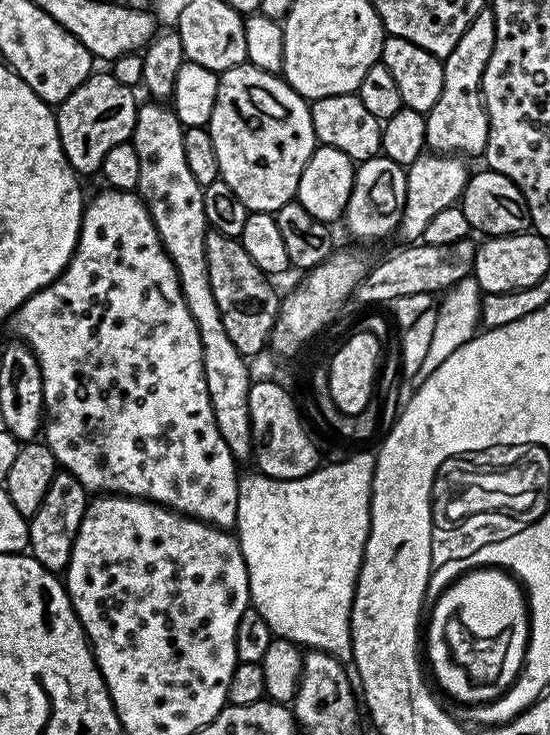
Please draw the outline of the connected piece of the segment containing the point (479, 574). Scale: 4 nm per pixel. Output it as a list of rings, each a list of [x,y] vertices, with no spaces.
[[[481,566],[467,571],[464,575],[457,577],[452,581],[444,593],[438,598],[437,602],[430,609],[430,615],[426,620],[426,660],[432,663],[432,672],[436,675],[436,680],[440,683],[440,688],[448,696],[453,696],[460,706],[470,706],[470,686],[464,682],[462,670],[456,666],[448,666],[448,662],[444,662],[448,658],[448,650],[444,648],[444,636],[442,636],[442,624],[450,622],[450,614],[456,612],[456,602],[460,606],[462,612],[462,620],[464,624],[476,632],[476,634],[484,634],[484,610],[492,610],[484,606],[484,596],[488,596],[488,600],[492,596],[496,596],[496,592],[514,592],[508,602],[508,616],[506,622],[514,626],[512,632],[512,640],[510,640],[510,648],[506,654],[506,662],[504,662],[504,676],[502,676],[502,689],[498,688],[498,694],[503,697],[509,691],[513,684],[516,683],[522,676],[524,671],[524,655],[528,653],[528,625],[530,623],[528,618],[528,610],[522,610],[522,601],[526,598],[518,598],[516,592],[522,587],[519,580],[510,572],[505,572],[503,568],[495,566]]]

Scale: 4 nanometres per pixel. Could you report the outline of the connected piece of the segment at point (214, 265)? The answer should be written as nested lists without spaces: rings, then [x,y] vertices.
[[[209,231],[206,238],[206,266],[210,270],[210,290],[214,290],[214,302],[218,302],[218,311],[222,313],[222,322],[226,329],[226,335],[230,342],[234,342],[238,354],[246,358],[253,358],[259,354],[263,348],[269,347],[274,330],[276,316],[280,313],[281,297],[276,296],[272,289],[273,281],[264,275],[258,266],[250,259],[250,254],[246,254],[246,246],[235,236],[227,236],[221,232]]]

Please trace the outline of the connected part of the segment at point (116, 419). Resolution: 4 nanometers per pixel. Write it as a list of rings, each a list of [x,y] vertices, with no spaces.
[[[103,191],[85,203],[76,249],[60,277],[26,298],[26,302],[22,302],[22,306],[10,317],[10,325],[20,335],[17,337],[36,355],[36,361],[42,370],[42,394],[47,416],[42,428],[43,443],[54,454],[57,465],[63,471],[74,474],[74,478],[78,478],[78,482],[82,482],[89,493],[135,496],[141,500],[151,500],[154,504],[162,504],[182,516],[203,520],[205,524],[212,524],[216,528],[235,529],[240,489],[240,476],[236,472],[238,462],[230,454],[230,446],[222,442],[222,434],[218,434],[218,426],[214,422],[214,410],[210,406],[210,394],[206,390],[202,366],[202,342],[198,326],[184,301],[174,262],[170,262],[148,208],[139,195],[136,192]]]

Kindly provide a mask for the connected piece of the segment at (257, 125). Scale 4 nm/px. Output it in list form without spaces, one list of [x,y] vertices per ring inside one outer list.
[[[247,62],[219,73],[219,77],[214,110],[206,127],[214,142],[214,154],[218,154],[220,179],[242,198],[249,212],[275,214],[282,206],[296,200],[302,170],[306,170],[306,162],[310,162],[313,150],[318,147],[309,101],[298,95],[277,73],[258,70]]]

